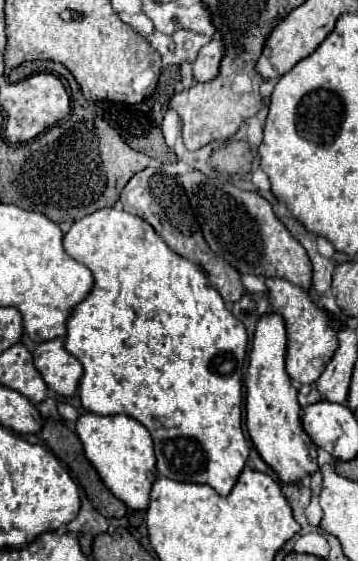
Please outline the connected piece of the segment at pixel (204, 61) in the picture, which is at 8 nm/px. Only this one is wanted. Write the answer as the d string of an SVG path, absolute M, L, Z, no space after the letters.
M210 41L204 45L194 61L194 81L196 83L206 83L212 81L218 75L218 63L222 59L222 41Z

